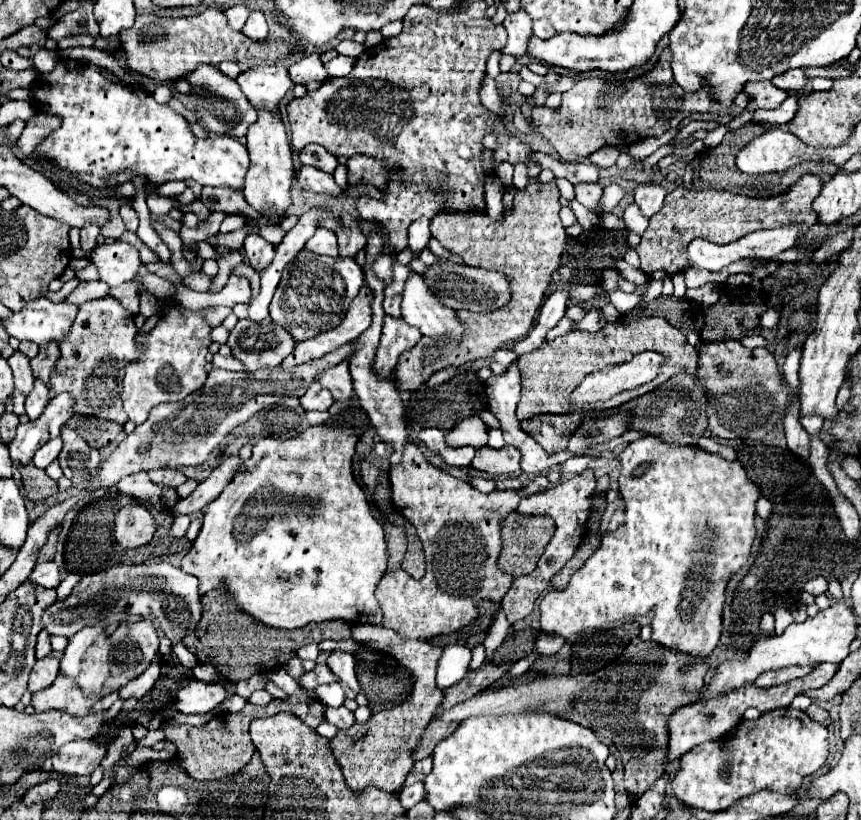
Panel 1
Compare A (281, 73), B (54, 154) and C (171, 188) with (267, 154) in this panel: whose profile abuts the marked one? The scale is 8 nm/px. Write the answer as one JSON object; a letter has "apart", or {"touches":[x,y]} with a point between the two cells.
{"A":{"touches":[267,108]},"B":{"touches":[248,163]},"C":"apart"}

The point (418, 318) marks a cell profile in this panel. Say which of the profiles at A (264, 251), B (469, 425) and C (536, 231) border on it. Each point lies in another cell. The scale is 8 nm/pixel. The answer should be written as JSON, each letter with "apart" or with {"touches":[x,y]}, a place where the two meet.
{"A":"apart","B":"apart","C":{"touches":[450,340]}}

